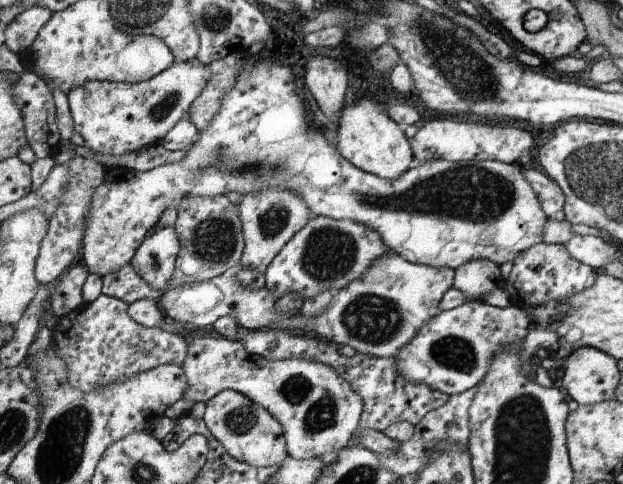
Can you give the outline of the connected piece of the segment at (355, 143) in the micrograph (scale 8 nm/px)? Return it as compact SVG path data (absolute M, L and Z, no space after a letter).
M361 100L353 106L343 108L340 113L338 149L357 168L376 174L381 178L393 181L401 178L409 168L416 164L413 156L412 143L405 136L400 123L395 122L376 100Z

